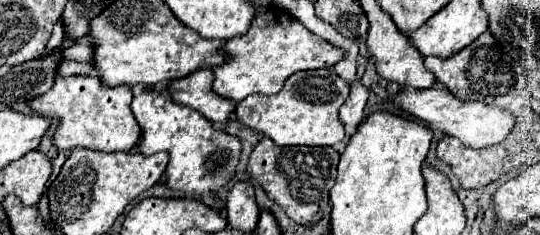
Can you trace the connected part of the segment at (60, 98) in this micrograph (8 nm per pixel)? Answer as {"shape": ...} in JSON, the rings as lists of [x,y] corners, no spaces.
{"shape":[[[58,76],[54,86],[28,102],[30,110],[40,116],[58,116],[58,126],[52,144],[60,150],[92,148],[98,152],[128,152],[136,146],[140,126],[130,110],[132,90],[130,86],[104,88],[98,76]]]}

